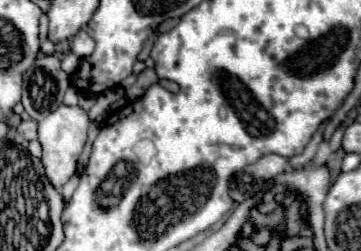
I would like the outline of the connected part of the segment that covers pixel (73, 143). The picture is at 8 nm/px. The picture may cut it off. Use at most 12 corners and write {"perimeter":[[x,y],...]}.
{"perimeter":[[60,105],[38,123],[42,163],[54,187],[76,173],[90,117]]}

